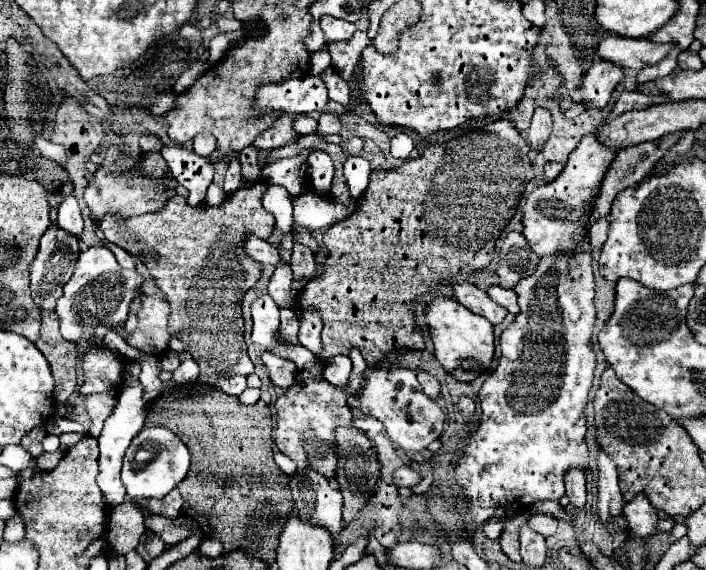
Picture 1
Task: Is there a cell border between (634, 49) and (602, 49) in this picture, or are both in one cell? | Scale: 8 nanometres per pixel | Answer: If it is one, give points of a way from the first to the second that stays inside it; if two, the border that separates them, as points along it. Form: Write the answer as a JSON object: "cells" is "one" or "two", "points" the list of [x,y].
{"cells":"one","points":[[619,51]]}

